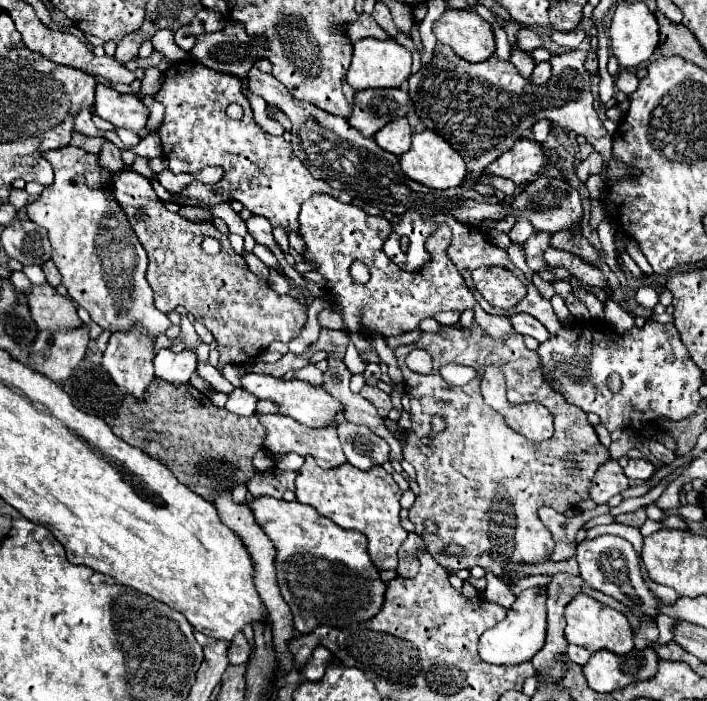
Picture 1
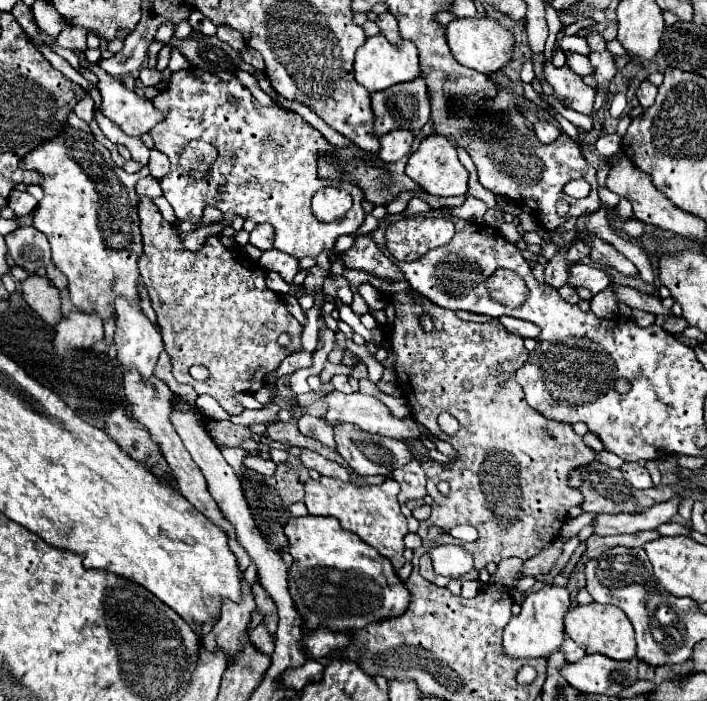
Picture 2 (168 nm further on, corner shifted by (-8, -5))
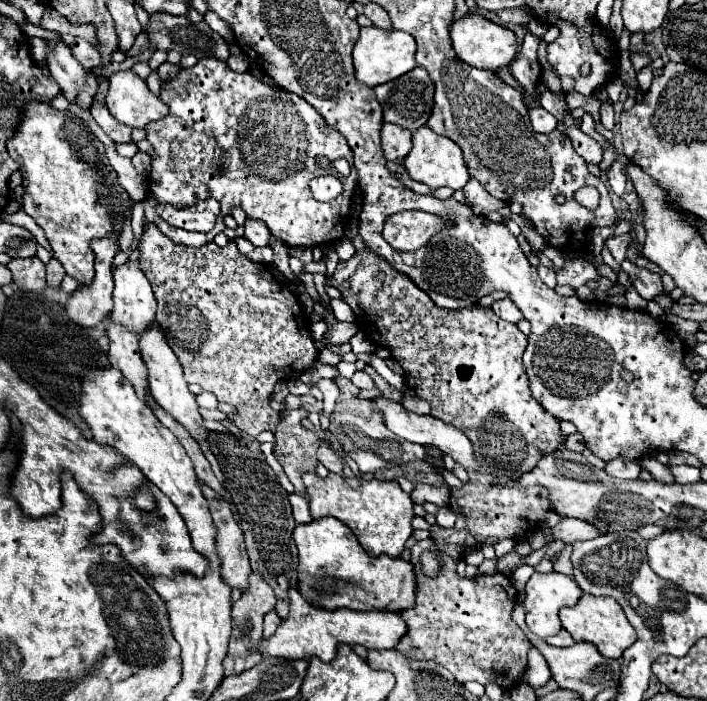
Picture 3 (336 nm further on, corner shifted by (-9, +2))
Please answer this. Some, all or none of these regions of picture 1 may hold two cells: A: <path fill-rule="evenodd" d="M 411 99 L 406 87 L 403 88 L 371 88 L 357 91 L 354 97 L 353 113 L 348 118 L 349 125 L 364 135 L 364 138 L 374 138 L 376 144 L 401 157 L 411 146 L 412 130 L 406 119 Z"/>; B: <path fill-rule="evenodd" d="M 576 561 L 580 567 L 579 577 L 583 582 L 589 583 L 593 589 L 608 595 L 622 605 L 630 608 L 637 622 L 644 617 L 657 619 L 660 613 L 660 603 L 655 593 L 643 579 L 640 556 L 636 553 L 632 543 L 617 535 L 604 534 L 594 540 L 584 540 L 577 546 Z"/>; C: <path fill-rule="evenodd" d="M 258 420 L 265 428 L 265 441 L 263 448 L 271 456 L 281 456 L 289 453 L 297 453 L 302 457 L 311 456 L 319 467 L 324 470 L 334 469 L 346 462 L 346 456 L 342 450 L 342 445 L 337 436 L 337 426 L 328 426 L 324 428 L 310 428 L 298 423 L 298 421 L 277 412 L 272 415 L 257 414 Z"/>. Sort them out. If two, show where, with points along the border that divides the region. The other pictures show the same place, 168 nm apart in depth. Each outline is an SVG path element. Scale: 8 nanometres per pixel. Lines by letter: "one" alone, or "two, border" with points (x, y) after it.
A: two, border (405, 116), (400, 116), (387, 122), (373, 137)
B: one
C: one

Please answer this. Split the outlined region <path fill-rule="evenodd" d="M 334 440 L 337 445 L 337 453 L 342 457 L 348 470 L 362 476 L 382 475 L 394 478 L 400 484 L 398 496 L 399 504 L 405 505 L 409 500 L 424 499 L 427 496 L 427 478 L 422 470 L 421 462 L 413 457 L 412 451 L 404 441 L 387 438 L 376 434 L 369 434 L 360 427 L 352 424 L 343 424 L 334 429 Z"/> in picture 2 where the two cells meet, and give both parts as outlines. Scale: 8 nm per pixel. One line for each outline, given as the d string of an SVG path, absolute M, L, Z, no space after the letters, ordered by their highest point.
M343 424L334 429L334 440L337 445L337 453L342 457L344 465L348 470L362 476L382 475L391 477L392 472L401 468L403 464L414 459L412 451L404 441L387 438L376 434L369 434L360 427L352 424Z
M418 459L409 460L401 468L397 468L392 472L391 478L400 484L401 489L398 496L400 505L405 505L408 500L424 499L427 496L427 478Z

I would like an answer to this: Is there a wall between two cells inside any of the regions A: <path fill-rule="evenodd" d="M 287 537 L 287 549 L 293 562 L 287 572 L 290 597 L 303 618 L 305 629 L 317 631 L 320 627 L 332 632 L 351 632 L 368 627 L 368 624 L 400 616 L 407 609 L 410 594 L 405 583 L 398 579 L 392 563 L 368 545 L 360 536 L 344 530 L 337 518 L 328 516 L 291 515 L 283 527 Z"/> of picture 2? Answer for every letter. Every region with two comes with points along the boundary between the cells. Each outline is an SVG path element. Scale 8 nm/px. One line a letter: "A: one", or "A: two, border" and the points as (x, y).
A: one

